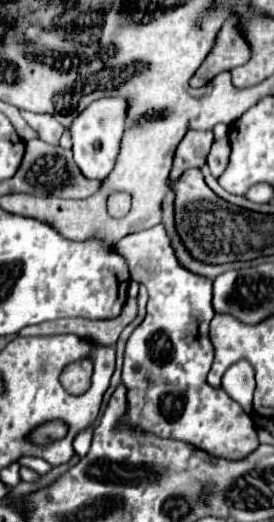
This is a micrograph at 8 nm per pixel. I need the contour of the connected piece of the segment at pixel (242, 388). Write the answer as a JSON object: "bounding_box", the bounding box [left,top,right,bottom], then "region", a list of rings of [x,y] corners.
{"bounding_box":[222,361,256,415],"region":[[[236,361],[234,365],[228,367],[228,371],[222,377],[222,389],[242,405],[242,409],[252,415],[252,393],[256,388],[255,372],[252,366],[248,366],[248,361]]]}

